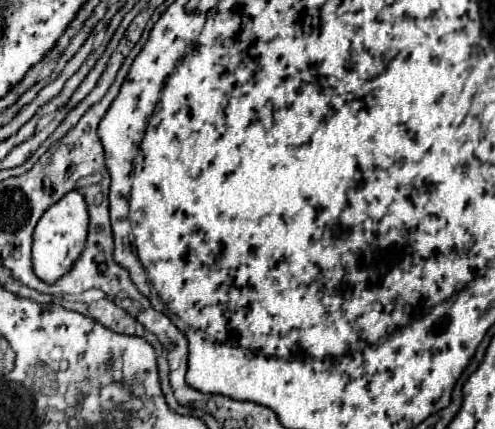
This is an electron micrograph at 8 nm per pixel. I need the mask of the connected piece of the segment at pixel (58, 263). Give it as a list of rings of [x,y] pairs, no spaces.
[[[78,191],[66,193],[60,201],[56,201],[54,205],[48,207],[48,211],[38,221],[38,225],[34,229],[34,237],[32,237],[32,267],[34,267],[34,273],[38,279],[52,285],[52,283],[60,281],[74,267],[74,263],[78,261],[78,257],[84,251],[88,224],[88,205],[82,199],[82,193],[78,193]]]

